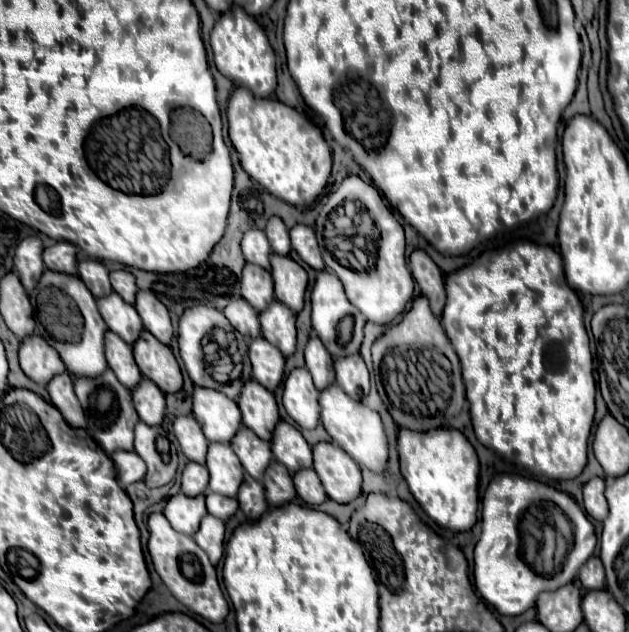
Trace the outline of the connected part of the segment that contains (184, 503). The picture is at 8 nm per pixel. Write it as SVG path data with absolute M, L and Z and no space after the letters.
M182 493L172 497L164 509L164 517L170 525L184 535L194 535L200 527L202 517L206 515L204 497L184 497Z

